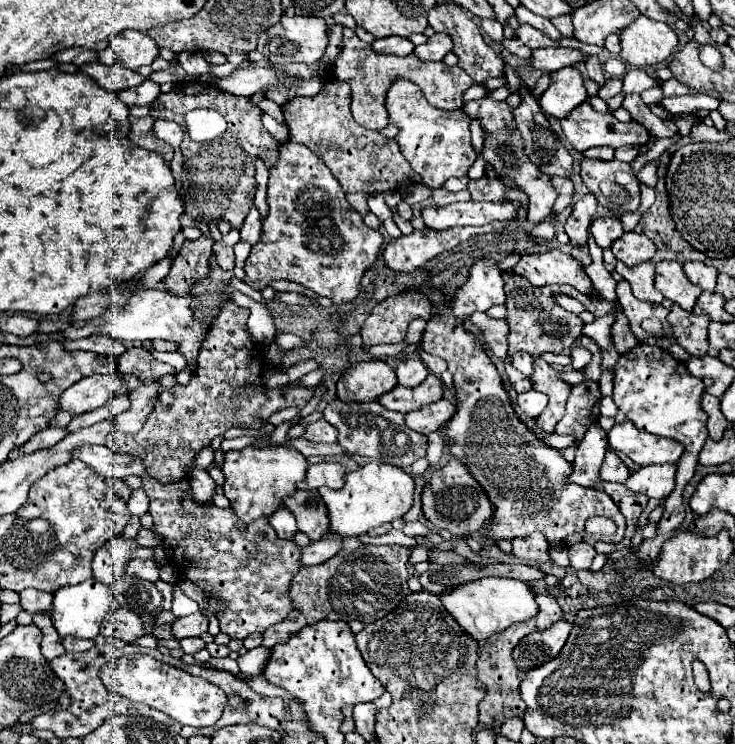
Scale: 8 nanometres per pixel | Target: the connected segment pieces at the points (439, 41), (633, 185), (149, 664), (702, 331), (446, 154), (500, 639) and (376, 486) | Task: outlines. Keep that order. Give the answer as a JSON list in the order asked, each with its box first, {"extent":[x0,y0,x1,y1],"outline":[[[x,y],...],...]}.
[{"extent":[415,32,451,62],"outline":[[[435,32],[427,44],[421,44],[415,48],[415,56],[423,62],[439,62],[443,60],[443,56],[451,52],[451,38],[447,34],[439,34]]]},{"extent":[581,158,639,214],"outline":[[[583,158],[581,178],[597,202],[607,210],[625,214],[639,208],[639,182],[627,162]]]},{"extent":[101,654,227,726],"outline":[[[129,654],[121,656],[113,662],[107,662],[101,668],[101,680],[111,692],[121,694],[123,698],[131,702],[141,702],[147,706],[153,706],[165,714],[169,714],[179,724],[189,726],[213,726],[227,704],[225,692],[211,684],[209,680],[203,680],[199,676],[191,676],[181,668],[175,668],[171,664],[163,664],[147,654]]]},{"extent":[667,304,711,358],"outline":[[[673,304],[667,320],[673,328],[675,342],[681,348],[685,348],[695,358],[703,358],[707,354],[707,348],[709,348],[707,326],[711,322],[707,314],[693,314]]]},{"extent":[385,78,477,188],"outline":[[[399,78],[389,88],[385,101],[389,122],[399,126],[397,144],[411,168],[421,174],[423,184],[429,188],[443,186],[451,176],[465,176],[473,166],[477,154],[471,144],[469,116],[463,110],[439,110],[431,106],[413,82]]]},{"extent":[477,624,525,728],"outline":[[[513,624],[511,628],[505,628],[503,632],[487,638],[481,644],[481,654],[477,660],[477,676],[485,686],[485,698],[479,702],[479,722],[489,728],[499,728],[507,718],[523,716],[525,712],[525,702],[519,696],[521,674],[511,658],[511,650],[515,648],[517,642],[519,642],[519,624]]]},{"extent":[319,462,415,536],"outline":[[[369,462],[355,472],[347,472],[341,490],[321,488],[319,494],[329,510],[329,518],[331,518],[329,530],[341,536],[359,536],[359,534],[367,534],[369,530],[385,522],[393,522],[401,518],[413,504],[413,490],[415,490],[415,482],[411,474],[407,474],[403,468]]]}]

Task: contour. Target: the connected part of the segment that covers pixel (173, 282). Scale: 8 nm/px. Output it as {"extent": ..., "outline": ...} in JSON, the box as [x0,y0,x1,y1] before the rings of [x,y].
{"extent":[165,235,213,296],"outline":[[[202,235],[197,240],[185,240],[185,242],[183,242],[181,252],[179,252],[179,256],[175,258],[175,262],[173,262],[173,266],[171,266],[171,272],[169,272],[167,278],[165,278],[167,288],[169,288],[171,292],[175,292],[175,294],[179,294],[179,296],[185,296],[197,282],[205,280],[207,274],[211,274],[211,264],[209,264],[209,260],[211,260],[211,256],[213,256],[212,246],[213,239],[205,235]]]}

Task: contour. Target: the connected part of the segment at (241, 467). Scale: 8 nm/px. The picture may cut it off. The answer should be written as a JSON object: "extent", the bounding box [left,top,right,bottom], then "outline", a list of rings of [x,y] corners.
{"extent":[223,446,309,524],"outline":[[[247,446],[243,450],[231,450],[225,454],[223,464],[223,492],[231,500],[233,512],[247,524],[261,516],[271,516],[281,506],[283,498],[297,490],[297,482],[305,480],[307,468],[309,462],[301,456],[301,452],[289,446]]]}

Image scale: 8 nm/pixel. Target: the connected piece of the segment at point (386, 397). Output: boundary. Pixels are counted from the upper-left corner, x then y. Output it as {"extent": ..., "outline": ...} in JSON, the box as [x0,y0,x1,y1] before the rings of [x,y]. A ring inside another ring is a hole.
{"extent":[379,374,443,414],"outline":[[[429,374],[425,382],[421,382],[415,388],[403,388],[395,386],[391,392],[385,392],[379,398],[379,404],[385,406],[387,410],[395,410],[401,414],[419,410],[427,404],[433,404],[443,398],[443,384],[435,374]]]}

